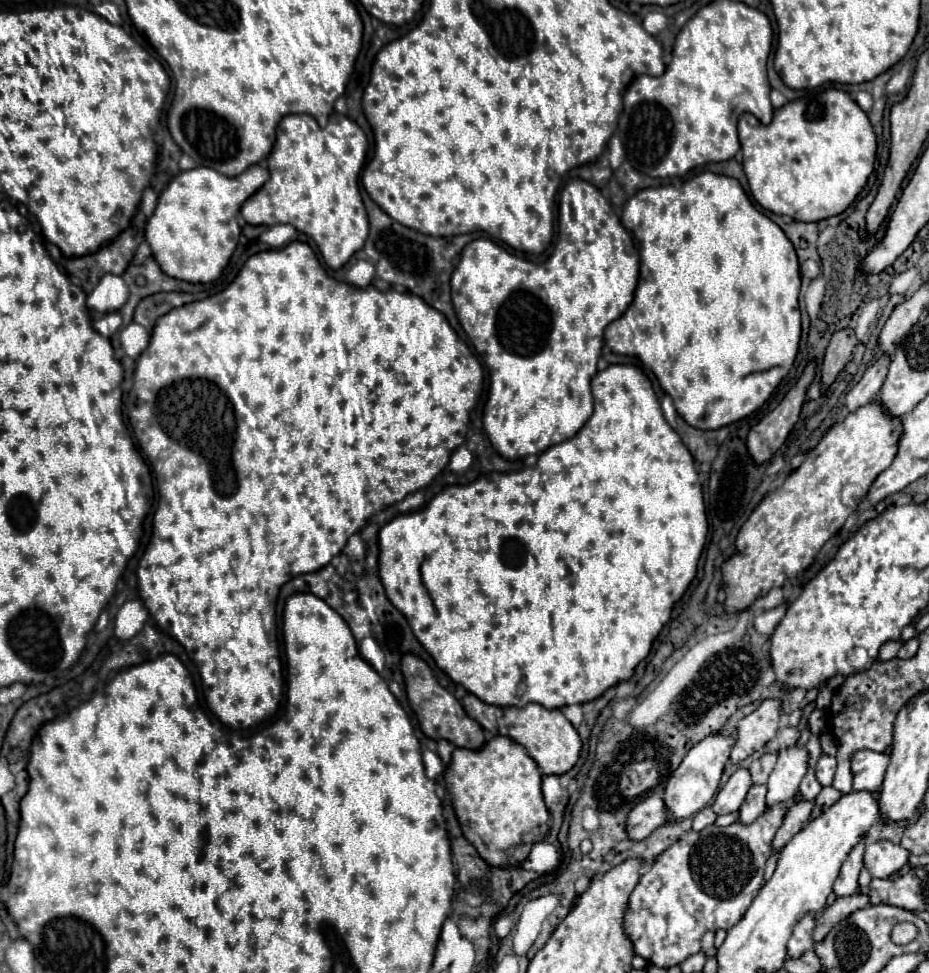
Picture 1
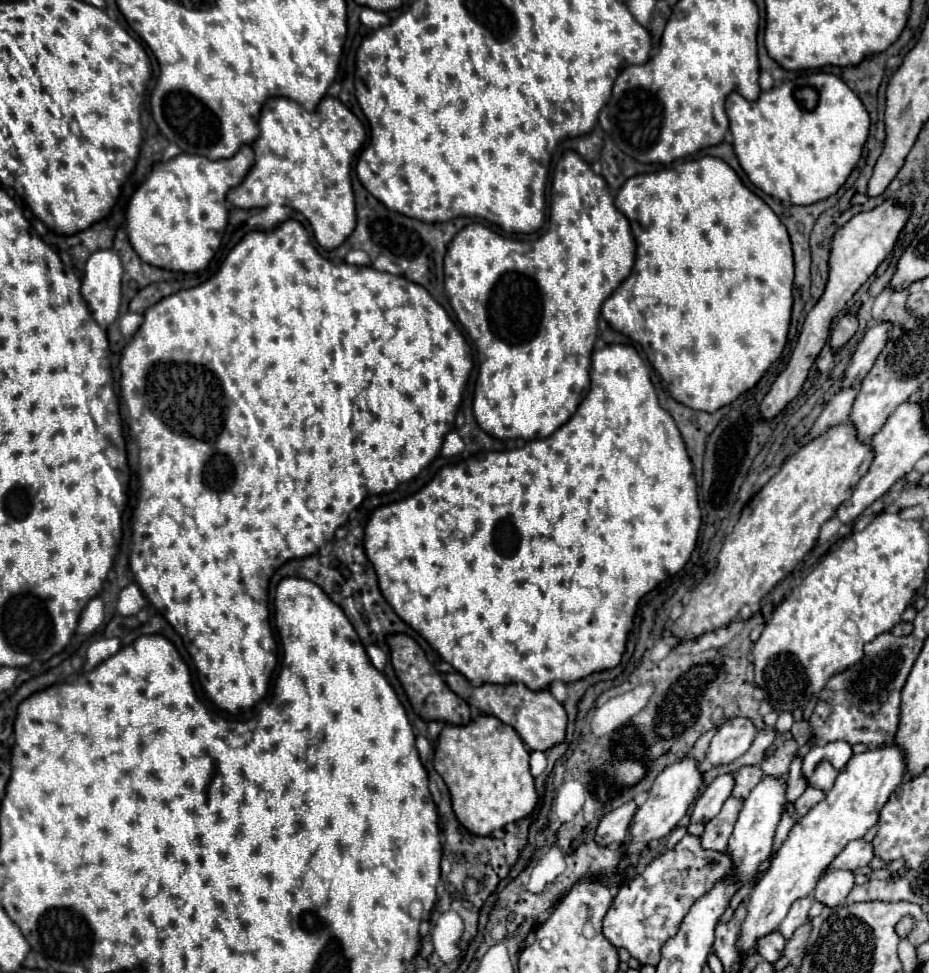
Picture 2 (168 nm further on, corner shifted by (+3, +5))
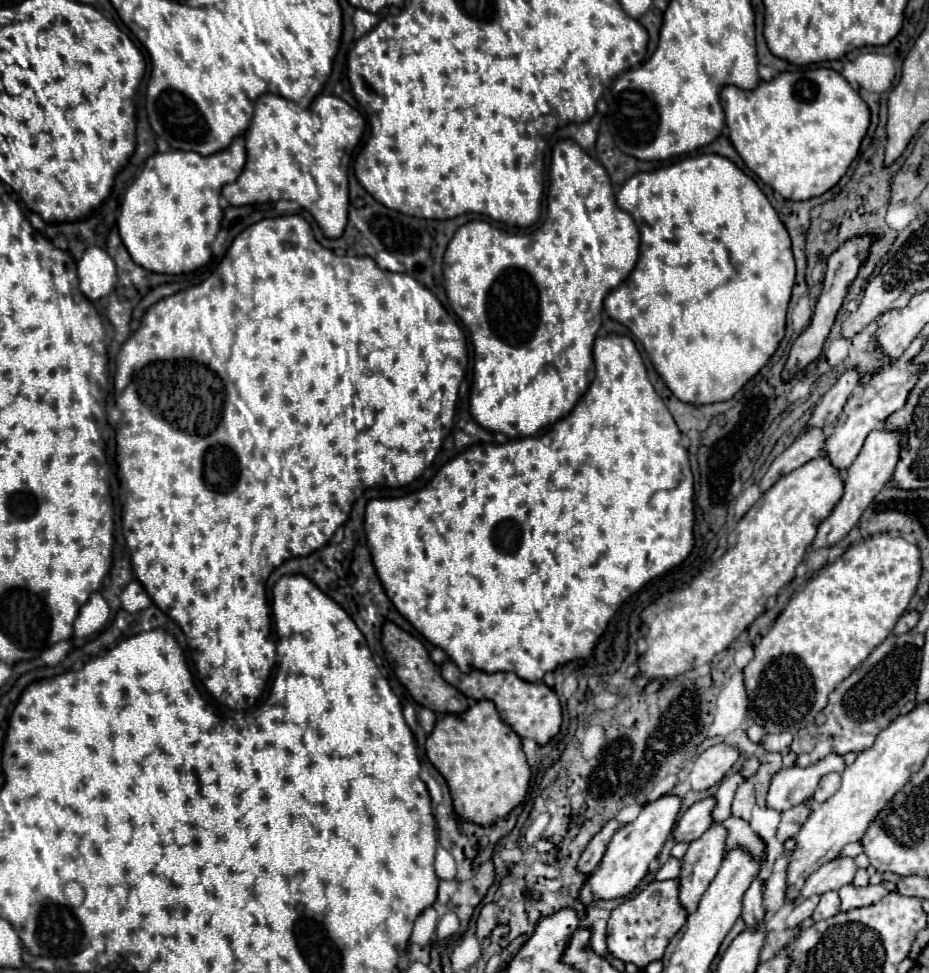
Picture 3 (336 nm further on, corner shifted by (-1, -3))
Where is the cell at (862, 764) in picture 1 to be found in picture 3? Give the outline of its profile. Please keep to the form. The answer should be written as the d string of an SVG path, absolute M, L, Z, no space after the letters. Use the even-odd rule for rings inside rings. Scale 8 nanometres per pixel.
M830 754L814 766L808 768L784 768L776 776L766 792L766 808L770 810L788 810L790 806L802 804L804 798L812 796L820 778L828 772L842 772L844 760L838 754Z

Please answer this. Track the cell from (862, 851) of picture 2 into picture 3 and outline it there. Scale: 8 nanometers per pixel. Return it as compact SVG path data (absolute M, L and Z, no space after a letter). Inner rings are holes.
M836 858L832 862L822 864L814 874L806 878L804 888L800 890L794 906L812 894L824 894L828 890L840 890L844 884L850 884L856 874L856 864L852 858Z

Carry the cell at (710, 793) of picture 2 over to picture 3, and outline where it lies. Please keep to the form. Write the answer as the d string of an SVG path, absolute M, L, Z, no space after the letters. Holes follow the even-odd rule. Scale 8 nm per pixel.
M704 798L700 802L696 802L694 806L690 806L676 822L674 826L674 842L694 842L698 840L712 824L710 812L714 808L714 798Z

